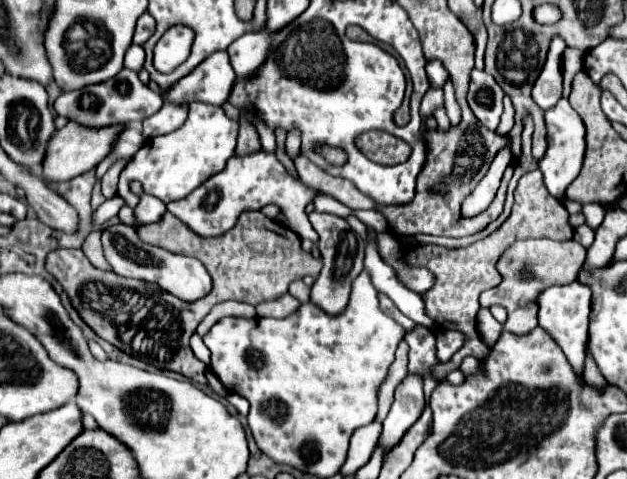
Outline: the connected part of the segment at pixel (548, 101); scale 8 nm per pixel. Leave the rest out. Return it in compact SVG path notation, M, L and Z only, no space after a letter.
M554 37L550 43L550 51L548 51L548 59L544 63L544 69L534 83L532 97L542 109L552 109L558 103L558 99L562 97L562 65L560 65L560 59L562 59L564 49L566 49L566 43L560 37Z

